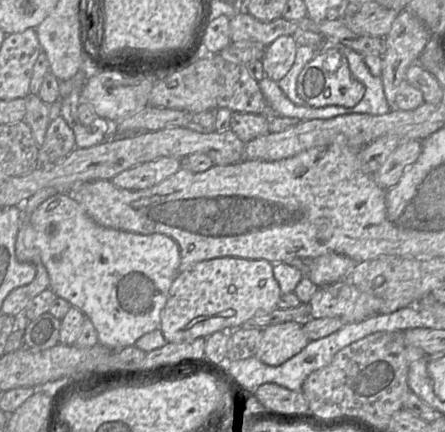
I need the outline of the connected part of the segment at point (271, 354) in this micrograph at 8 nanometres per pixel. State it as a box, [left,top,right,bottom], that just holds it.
[255,322,309,366]

